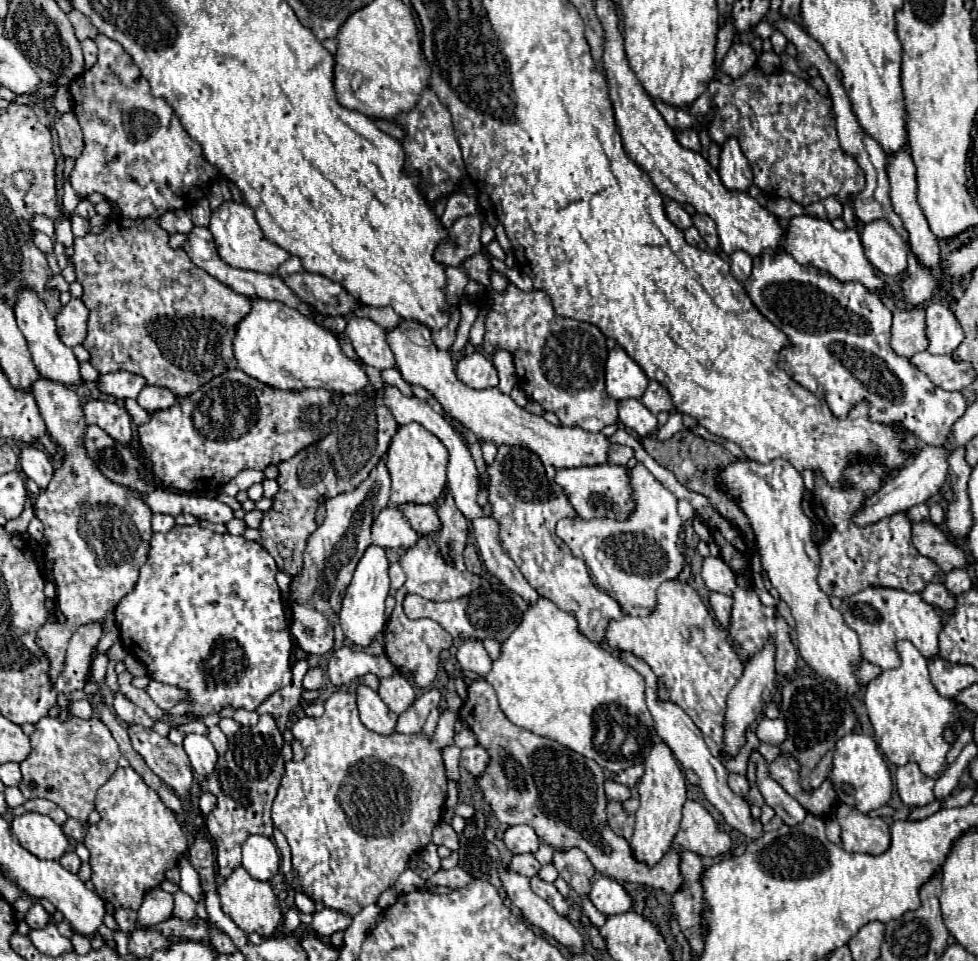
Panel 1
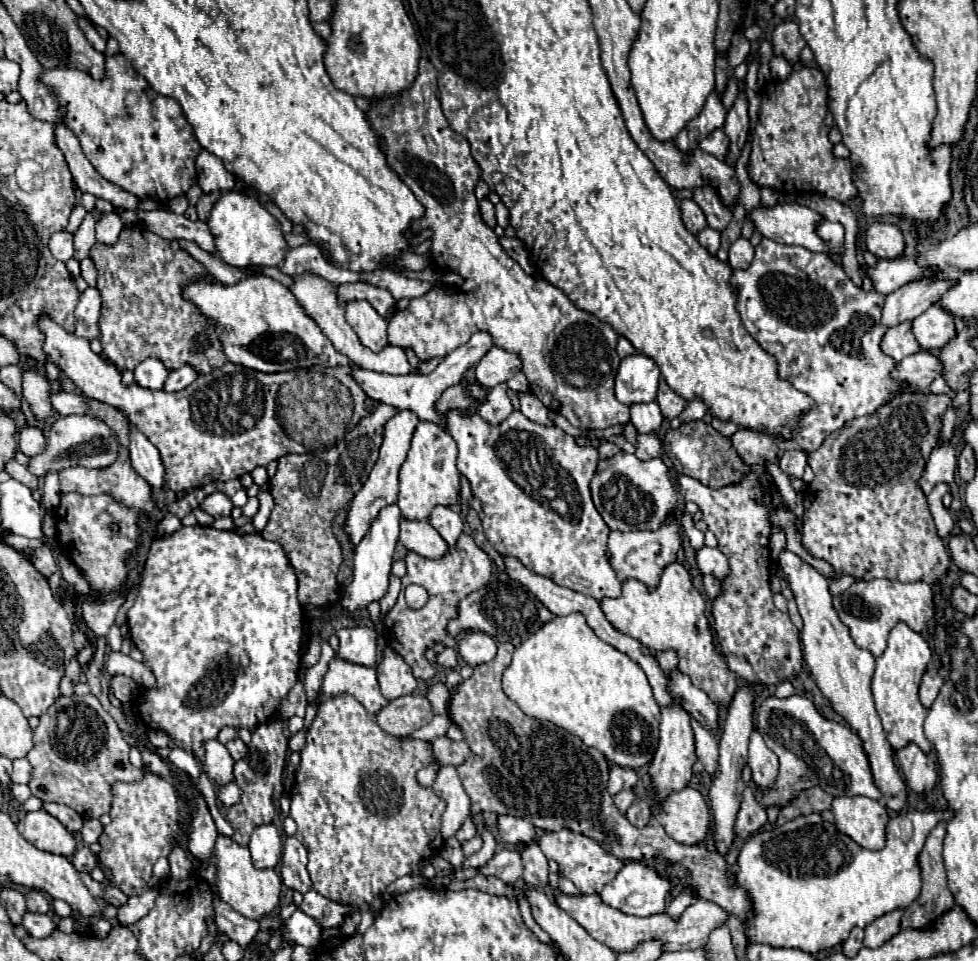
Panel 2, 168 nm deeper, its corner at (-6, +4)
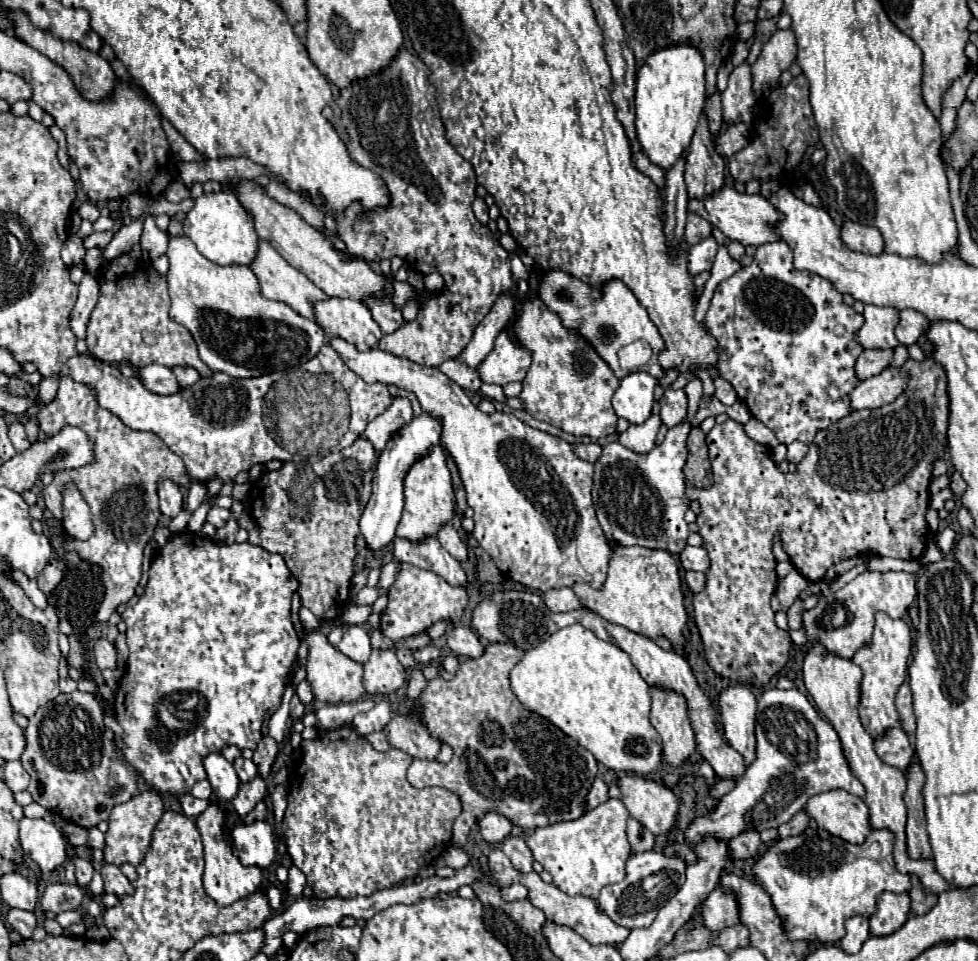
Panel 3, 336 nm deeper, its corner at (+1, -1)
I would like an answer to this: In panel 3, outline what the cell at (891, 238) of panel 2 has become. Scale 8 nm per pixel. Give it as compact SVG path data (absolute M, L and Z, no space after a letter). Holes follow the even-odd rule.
M844 221L844 225L840 227L840 239L852 251L870 255L880 255L884 251L884 239L880 231L854 221Z

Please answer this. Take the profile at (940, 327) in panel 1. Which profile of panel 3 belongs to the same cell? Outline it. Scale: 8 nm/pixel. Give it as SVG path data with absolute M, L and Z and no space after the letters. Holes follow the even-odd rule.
M902 309L900 321L896 325L896 339L902 345L912 345L928 329L928 319L914 309Z

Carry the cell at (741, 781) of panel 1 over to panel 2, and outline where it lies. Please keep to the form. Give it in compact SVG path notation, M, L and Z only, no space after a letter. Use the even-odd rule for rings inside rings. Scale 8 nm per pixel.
M747 784L741 800L741 808L735 820L735 834L739 838L749 838L751 832L761 830L767 824L765 808L755 800L755 786Z

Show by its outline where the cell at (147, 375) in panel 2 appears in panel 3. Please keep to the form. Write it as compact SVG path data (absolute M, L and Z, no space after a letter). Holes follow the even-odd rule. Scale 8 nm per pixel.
M148 365L140 369L140 381L144 383L146 389L160 393L160 395L172 395L182 391L176 375L172 373L172 369L164 367L164 365Z

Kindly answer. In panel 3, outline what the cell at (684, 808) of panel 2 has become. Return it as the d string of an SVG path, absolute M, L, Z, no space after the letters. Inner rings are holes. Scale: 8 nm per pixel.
M624 775L618 777L618 789L630 817L642 823L654 835L670 831L670 827L676 823L678 797L664 785L658 785L654 779Z

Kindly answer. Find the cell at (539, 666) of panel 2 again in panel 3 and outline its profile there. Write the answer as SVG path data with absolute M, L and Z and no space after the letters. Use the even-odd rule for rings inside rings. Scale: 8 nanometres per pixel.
M582 625L564 627L542 641L538 647L526 651L524 659L510 673L510 685L514 695L526 709L546 717L568 737L576 739L584 749L588 749L596 757L596 761L600 761L608 769L634 775L650 775L662 769L662 741L648 719L650 685L640 677L628 653L608 641L598 639L590 629L584 629Z

